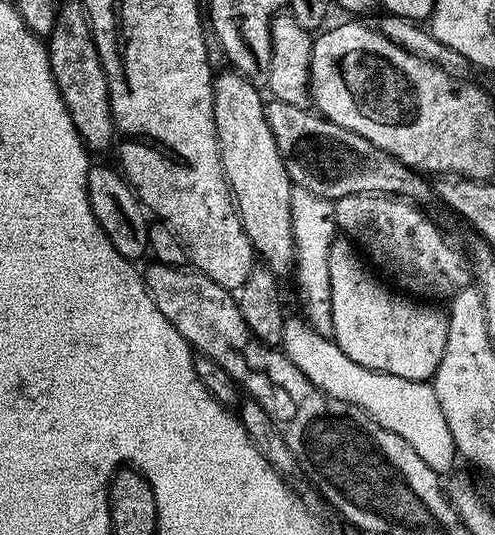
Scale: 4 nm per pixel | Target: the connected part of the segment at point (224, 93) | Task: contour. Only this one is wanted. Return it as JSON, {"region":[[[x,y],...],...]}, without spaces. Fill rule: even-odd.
{"region":[[[225,71],[213,77],[214,121],[220,162],[234,193],[234,205],[238,207],[242,228],[248,234],[255,253],[275,276],[282,278],[294,267],[290,175],[266,121],[266,104],[258,93],[259,85],[246,80],[239,72]]]}

